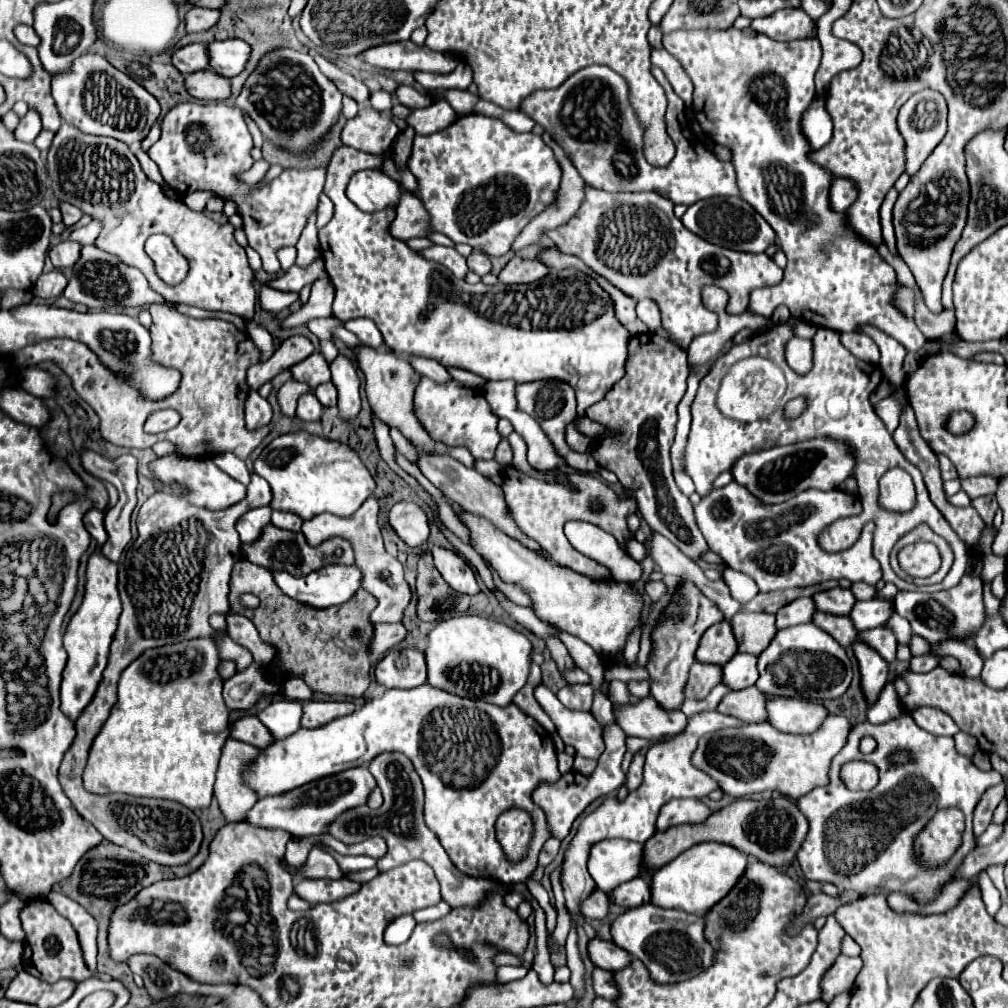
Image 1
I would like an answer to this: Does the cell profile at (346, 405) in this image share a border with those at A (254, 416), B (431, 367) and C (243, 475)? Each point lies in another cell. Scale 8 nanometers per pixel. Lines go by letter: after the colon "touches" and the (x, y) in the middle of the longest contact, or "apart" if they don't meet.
A: apart
B: apart
C: apart

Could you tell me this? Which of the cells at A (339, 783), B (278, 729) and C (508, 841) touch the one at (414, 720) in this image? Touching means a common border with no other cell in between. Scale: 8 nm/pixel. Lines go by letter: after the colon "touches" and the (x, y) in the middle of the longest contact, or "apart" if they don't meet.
A: touches (313, 780)
B: touches (289, 734)
C: touches (530, 841)

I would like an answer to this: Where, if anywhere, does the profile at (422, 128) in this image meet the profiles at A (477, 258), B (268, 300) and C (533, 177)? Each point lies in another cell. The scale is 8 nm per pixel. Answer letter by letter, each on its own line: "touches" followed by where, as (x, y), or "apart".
A: apart
B: apart
C: touches (437, 130)

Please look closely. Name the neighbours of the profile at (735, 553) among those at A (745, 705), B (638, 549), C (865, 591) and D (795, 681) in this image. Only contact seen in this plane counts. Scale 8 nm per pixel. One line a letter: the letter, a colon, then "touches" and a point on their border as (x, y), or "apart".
A: apart
B: apart
C: touches (864, 582)
D: apart

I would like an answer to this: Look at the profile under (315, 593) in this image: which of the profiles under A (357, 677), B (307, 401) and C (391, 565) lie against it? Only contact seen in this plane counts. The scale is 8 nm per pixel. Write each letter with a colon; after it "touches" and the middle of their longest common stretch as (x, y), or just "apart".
A: touches (305, 602)
B: apart
C: touches (362, 573)

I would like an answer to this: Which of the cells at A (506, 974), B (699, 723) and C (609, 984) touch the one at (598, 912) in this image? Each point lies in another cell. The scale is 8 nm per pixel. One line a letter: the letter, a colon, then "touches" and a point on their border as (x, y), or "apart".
A: apart
B: touches (586, 899)
C: apart

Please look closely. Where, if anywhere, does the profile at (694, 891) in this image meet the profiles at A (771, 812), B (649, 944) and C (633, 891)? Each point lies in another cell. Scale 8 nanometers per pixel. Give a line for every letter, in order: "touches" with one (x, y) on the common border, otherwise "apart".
A: touches (703, 842)
B: touches (676, 908)
C: touches (650, 889)

